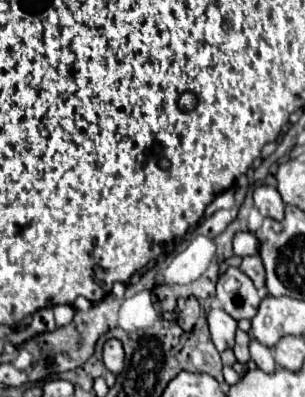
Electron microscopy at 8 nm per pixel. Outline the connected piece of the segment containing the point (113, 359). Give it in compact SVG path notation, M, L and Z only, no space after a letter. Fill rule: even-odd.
M108 339L104 343L104 365L114 373L118 375L124 367L124 349L122 349L122 343L118 339Z

